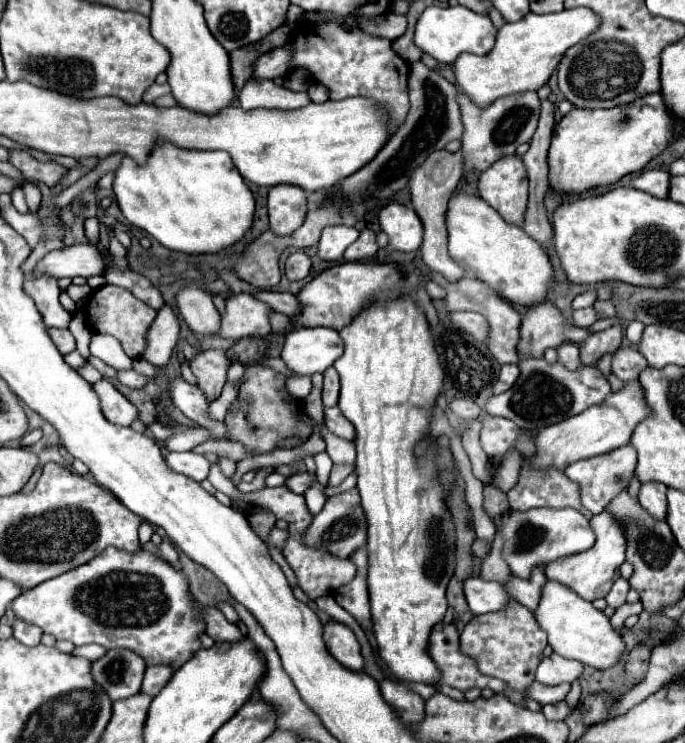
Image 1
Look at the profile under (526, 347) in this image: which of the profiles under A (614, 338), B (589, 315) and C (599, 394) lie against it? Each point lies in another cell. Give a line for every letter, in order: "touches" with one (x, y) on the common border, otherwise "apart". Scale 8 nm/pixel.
A: touches (585, 339)
B: touches (576, 326)
C: touches (530, 357)

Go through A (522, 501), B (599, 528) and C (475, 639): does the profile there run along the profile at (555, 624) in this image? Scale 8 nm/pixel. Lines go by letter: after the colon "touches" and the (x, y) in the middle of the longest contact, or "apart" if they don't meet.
A: apart
B: touches (570, 589)
C: touches (540, 626)

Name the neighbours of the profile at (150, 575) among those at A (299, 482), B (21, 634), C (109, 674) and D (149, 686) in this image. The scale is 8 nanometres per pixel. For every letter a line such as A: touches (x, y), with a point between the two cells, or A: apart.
A: apart
B: touches (30, 623)
C: touches (131, 651)
D: touches (161, 665)

